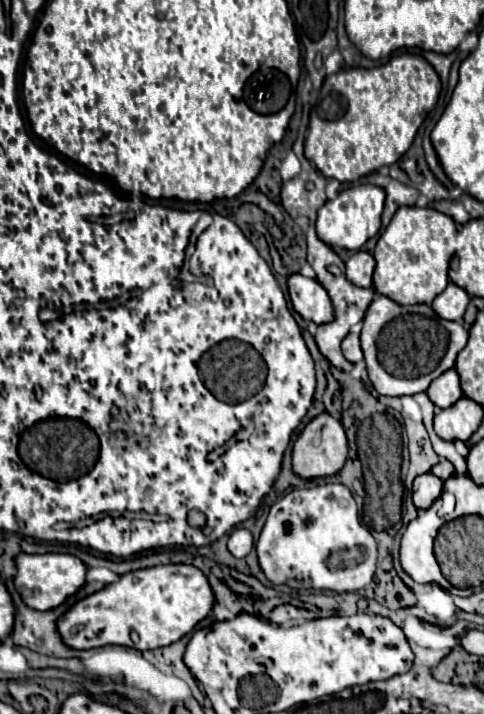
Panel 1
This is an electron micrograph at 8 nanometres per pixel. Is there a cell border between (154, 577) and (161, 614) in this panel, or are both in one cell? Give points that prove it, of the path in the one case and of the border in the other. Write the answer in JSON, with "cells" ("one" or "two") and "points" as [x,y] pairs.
{"cells":"one","points":[[161,604]]}

